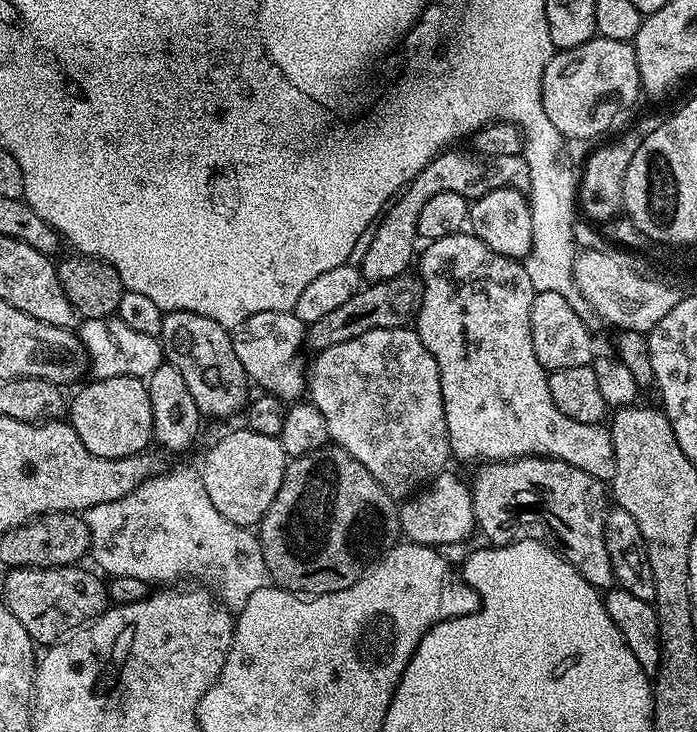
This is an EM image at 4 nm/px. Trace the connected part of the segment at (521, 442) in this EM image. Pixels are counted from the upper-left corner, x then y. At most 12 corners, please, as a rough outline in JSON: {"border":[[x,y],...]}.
{"border":[[468,230],[423,247],[414,330],[451,455],[546,456],[610,482],[566,418],[525,265]]}

